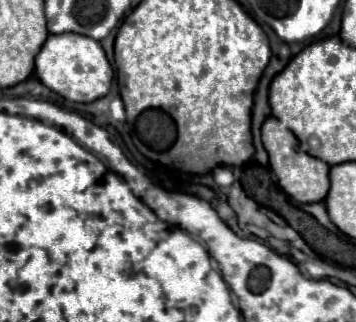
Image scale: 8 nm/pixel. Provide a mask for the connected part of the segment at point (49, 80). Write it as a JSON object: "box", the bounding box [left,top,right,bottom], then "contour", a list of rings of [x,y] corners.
{"box":[35,32,113,102],"contour":[[[75,32],[51,34],[35,58],[35,74],[41,82],[71,102],[93,102],[105,96],[111,88],[113,68],[97,40],[77,36]]]}

